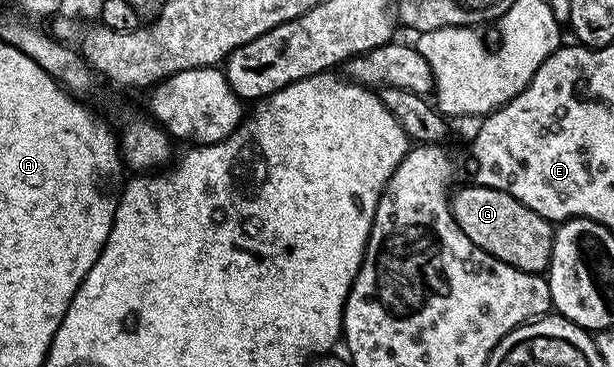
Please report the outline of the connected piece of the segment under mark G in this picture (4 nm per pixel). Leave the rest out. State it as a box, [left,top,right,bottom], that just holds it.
[451,182,555,274]

